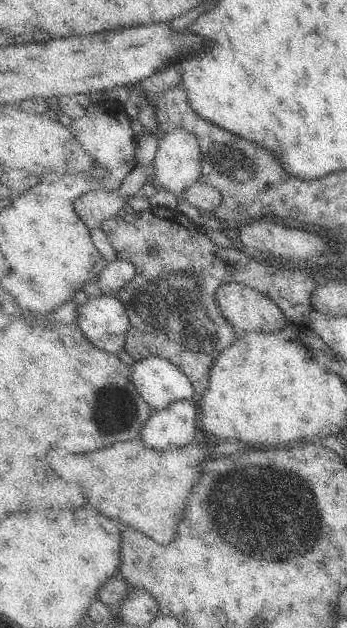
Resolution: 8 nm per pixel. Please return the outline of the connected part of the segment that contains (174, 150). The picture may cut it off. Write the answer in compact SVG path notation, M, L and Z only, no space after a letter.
M180 127L167 133L159 142L154 161L155 184L162 189L170 190L179 201L184 199L184 194L193 186L201 183L204 172L203 150L200 139L190 130Z

